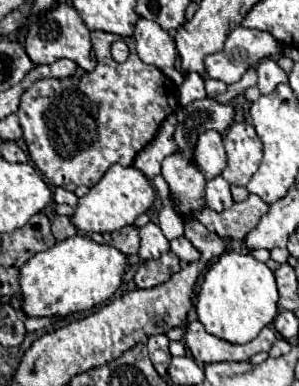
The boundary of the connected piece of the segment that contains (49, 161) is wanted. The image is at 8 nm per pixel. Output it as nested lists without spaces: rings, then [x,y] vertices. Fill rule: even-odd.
[[[93,31],[91,43],[93,43],[93,51],[97,53],[97,67],[93,69],[93,73],[81,77],[69,77],[69,79],[41,79],[39,83],[33,83],[23,93],[17,111],[31,161],[43,173],[47,183],[55,187],[65,187],[69,191],[73,191],[77,185],[93,187],[115,163],[129,167],[135,155],[153,141],[161,123],[171,113],[175,113],[179,105],[177,85],[171,83],[171,79],[167,79],[167,75],[163,75],[157,67],[147,67],[137,57],[133,37],[121,39],[105,31]],[[117,39],[125,41],[127,47],[131,49],[131,55],[125,63],[115,63],[111,57],[111,43]]]

